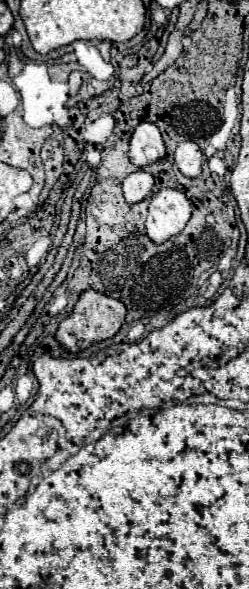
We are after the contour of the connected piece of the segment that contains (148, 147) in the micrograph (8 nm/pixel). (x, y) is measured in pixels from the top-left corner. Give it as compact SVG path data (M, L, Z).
M140 121L130 139L130 161L136 167L146 167L154 161L164 159L166 149L160 129L152 121Z

